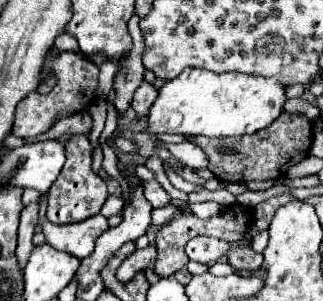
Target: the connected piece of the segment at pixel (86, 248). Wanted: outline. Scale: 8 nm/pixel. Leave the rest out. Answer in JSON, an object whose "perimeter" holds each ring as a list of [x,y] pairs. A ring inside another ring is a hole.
{"perimeter":[[[102,214],[76,224],[42,224],[42,234],[50,246],[74,254],[80,260],[94,252],[94,242],[104,230],[108,230],[108,220]]]}

